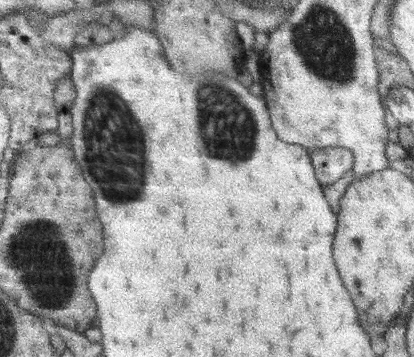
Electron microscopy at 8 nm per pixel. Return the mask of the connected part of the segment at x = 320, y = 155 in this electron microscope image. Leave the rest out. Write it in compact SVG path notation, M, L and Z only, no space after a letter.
M326 147L311 151L316 178L323 187L335 184L355 165L355 154L346 147Z

